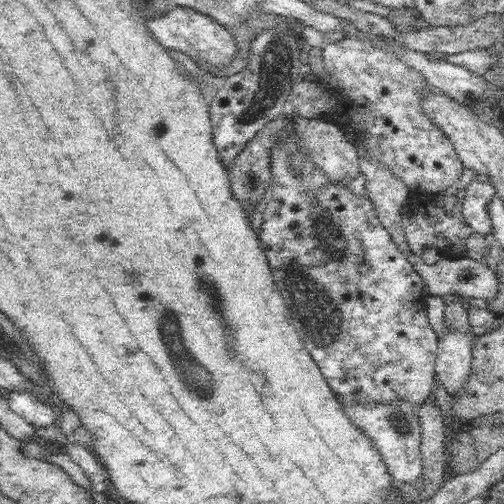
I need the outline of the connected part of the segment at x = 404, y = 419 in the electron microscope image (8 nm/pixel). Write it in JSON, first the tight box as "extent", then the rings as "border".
{"extent":[338,396,423,484],"border":[[[339,396],[338,399],[350,422],[372,441],[373,447],[381,454],[382,462],[395,484],[402,481],[415,481],[422,476],[423,468],[420,452],[422,431],[420,431],[418,412],[414,409],[412,402],[398,399],[394,403],[384,403],[382,407],[372,408],[360,405],[354,399],[351,402],[350,399],[342,399]]]}

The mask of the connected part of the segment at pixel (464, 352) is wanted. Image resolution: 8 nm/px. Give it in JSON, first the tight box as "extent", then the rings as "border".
{"extent":[435,330,472,398],"border":[[[446,330],[438,340],[435,358],[435,374],[448,394],[460,398],[466,390],[472,366],[471,338],[467,332]]]}

